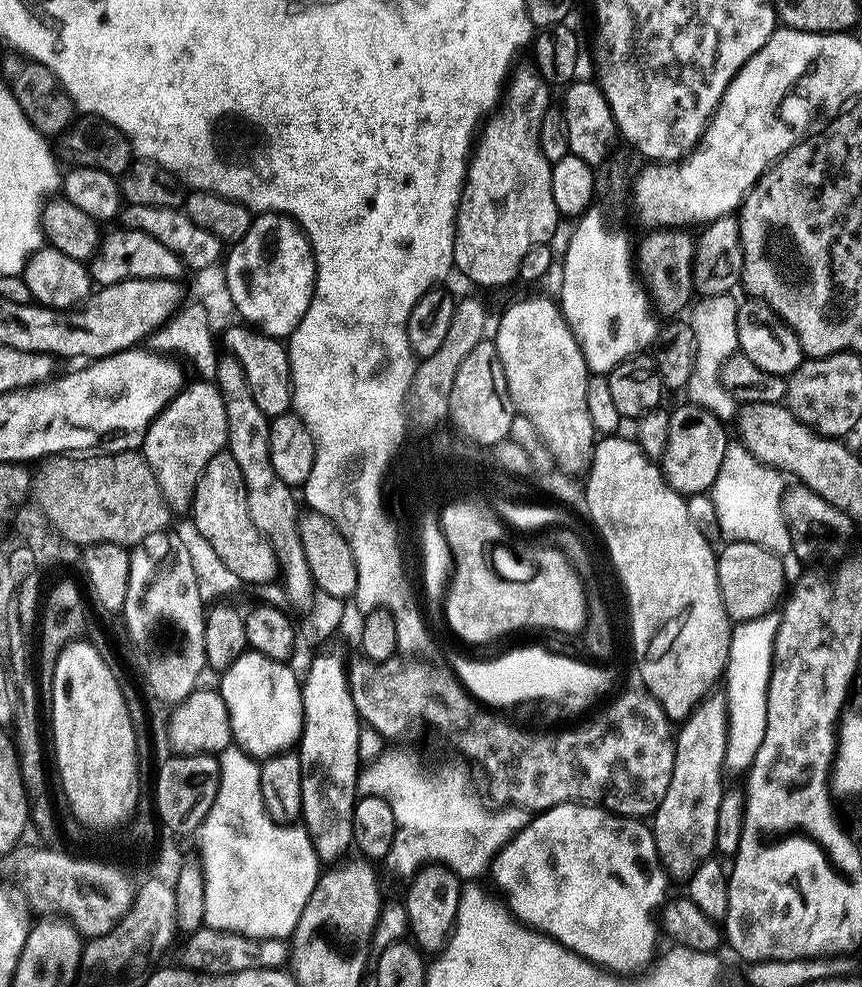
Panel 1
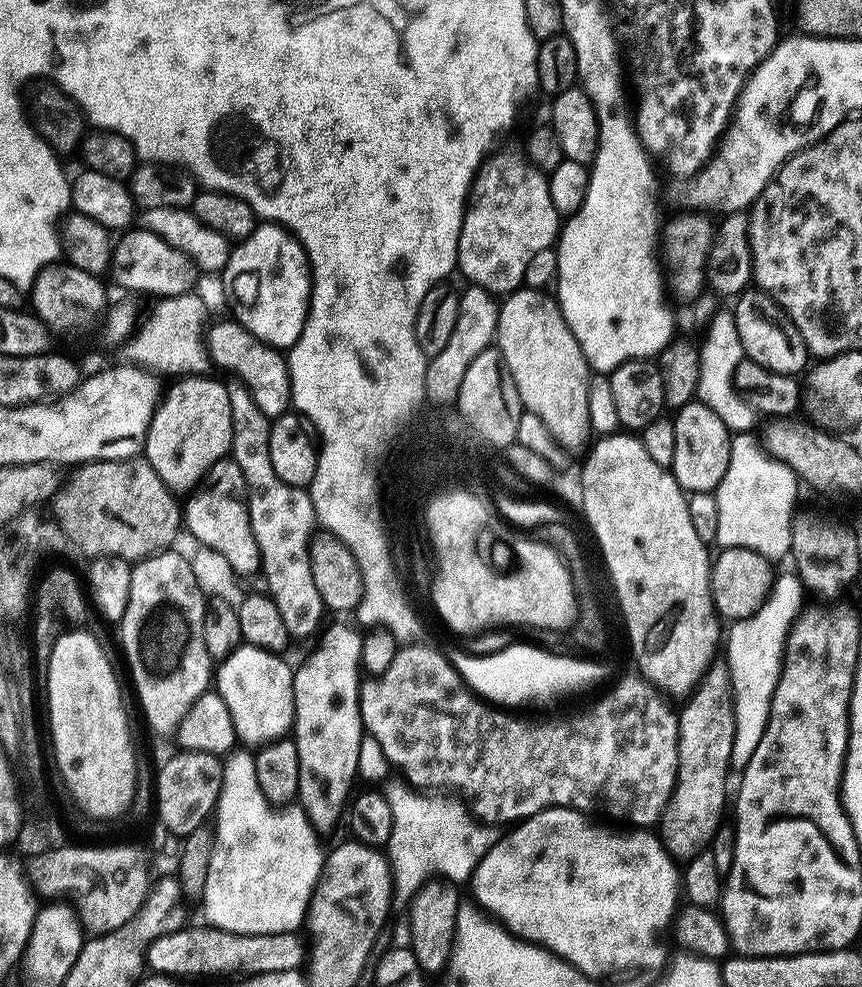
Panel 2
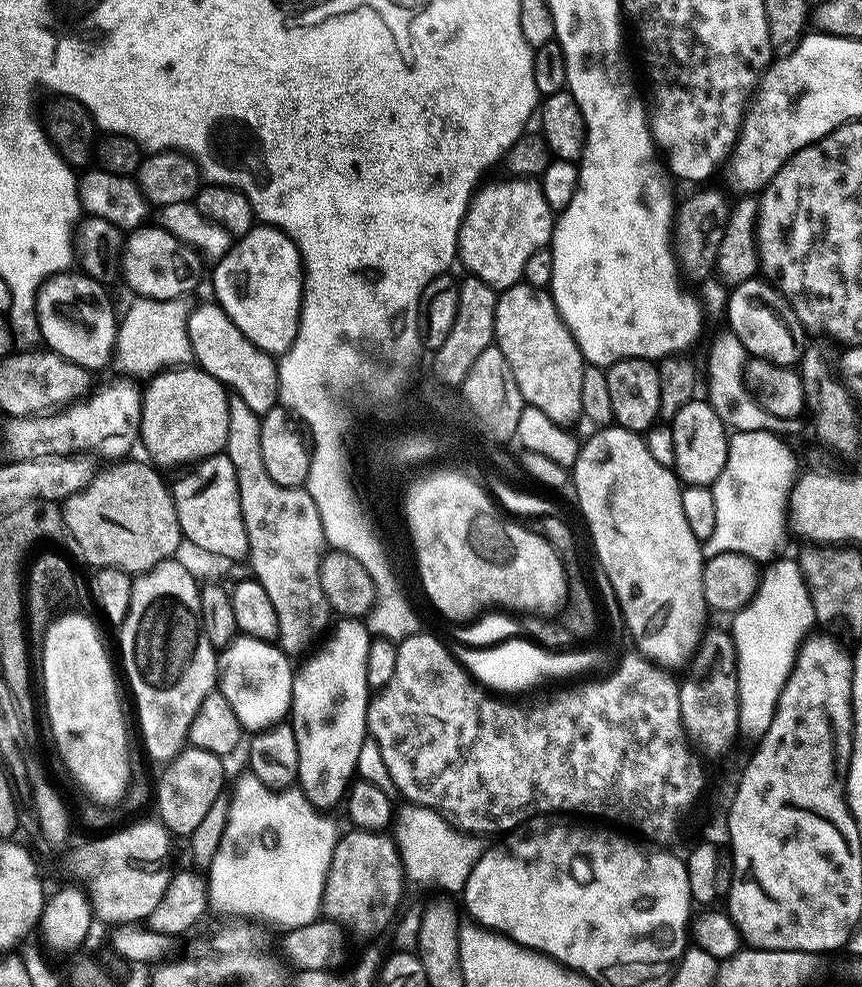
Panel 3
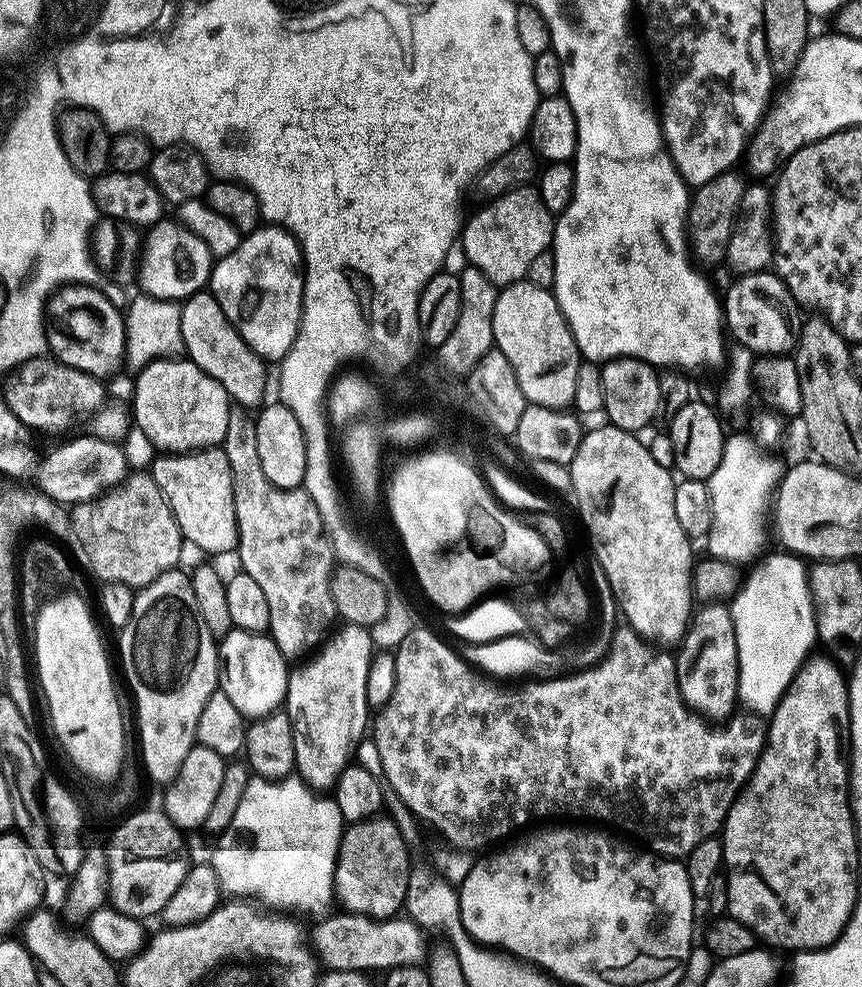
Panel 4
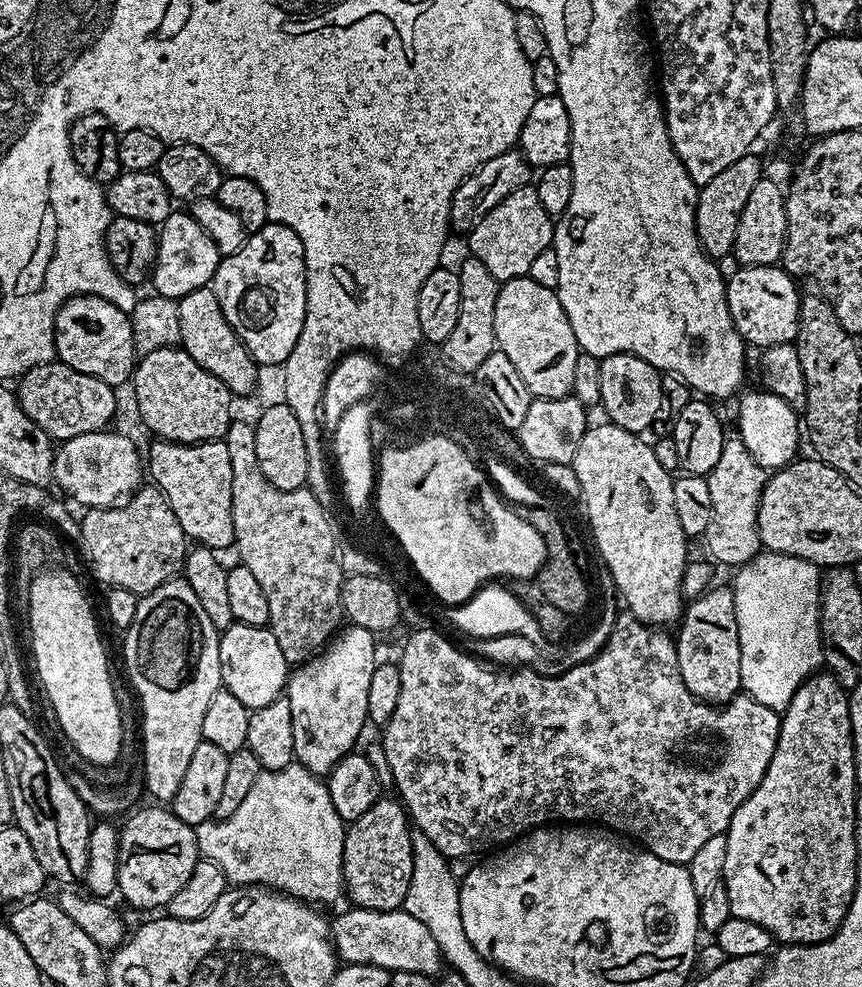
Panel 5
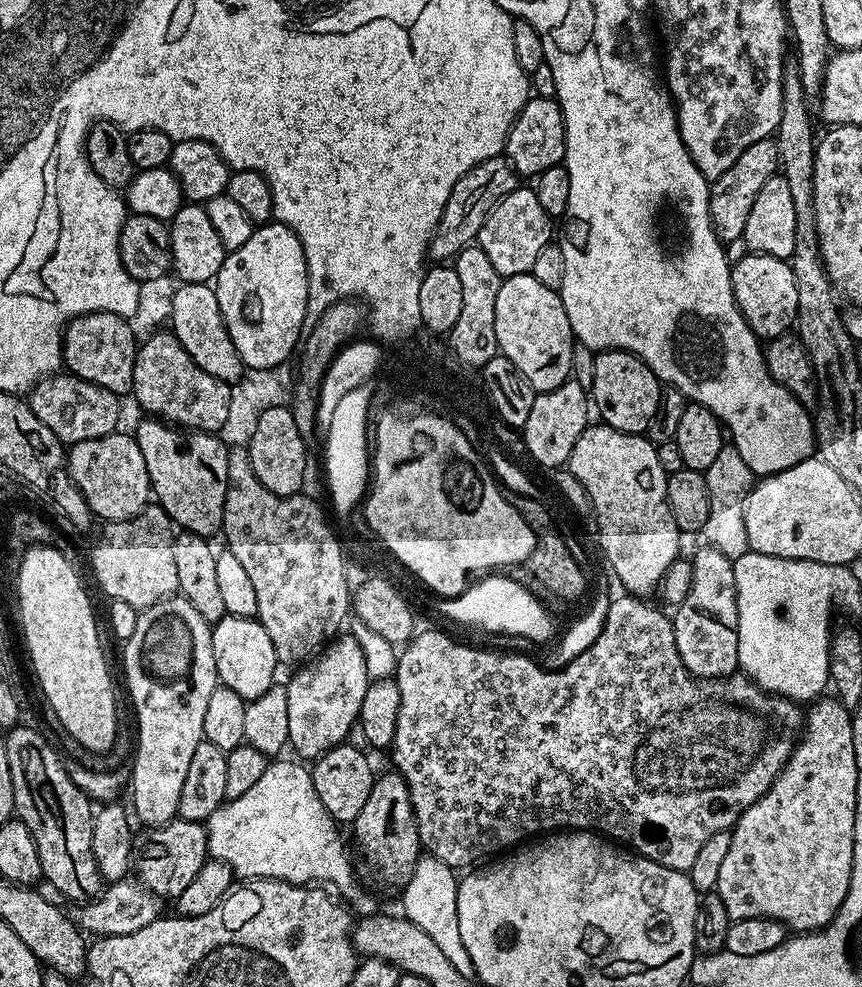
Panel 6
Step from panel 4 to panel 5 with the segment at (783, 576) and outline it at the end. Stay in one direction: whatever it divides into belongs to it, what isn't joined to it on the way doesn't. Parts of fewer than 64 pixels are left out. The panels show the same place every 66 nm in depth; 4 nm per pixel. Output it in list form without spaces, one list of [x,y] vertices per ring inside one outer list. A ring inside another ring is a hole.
[[[765,551],[763,554],[757,554],[753,560],[748,561],[746,564],[739,565],[738,571],[740,572],[736,576],[736,584],[734,583],[734,599],[736,602],[736,621],[738,622],[738,638],[740,639],[740,645],[742,646],[742,678],[740,679],[740,687],[743,689],[747,695],[752,696],[758,702],[762,704],[762,706],[766,706],[767,708],[775,708],[777,710],[783,710],[788,707],[788,703],[790,702],[790,698],[796,693],[798,690],[798,686],[803,684],[805,680],[808,679],[810,673],[813,671],[812,663],[816,660],[816,652],[818,656],[818,649],[821,647],[820,642],[820,585],[822,583],[822,572],[817,565],[811,564],[808,560],[803,560],[802,558],[798,558],[797,556],[784,556],[781,552],[769,552]]]

